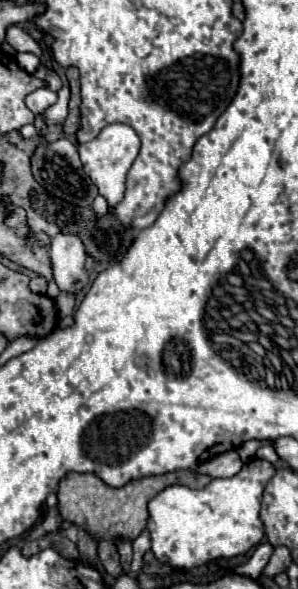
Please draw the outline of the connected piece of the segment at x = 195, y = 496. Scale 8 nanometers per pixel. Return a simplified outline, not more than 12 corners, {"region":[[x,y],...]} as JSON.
{"region":[[252,458],[148,504],[152,552],[176,568],[260,544],[276,468]]}

